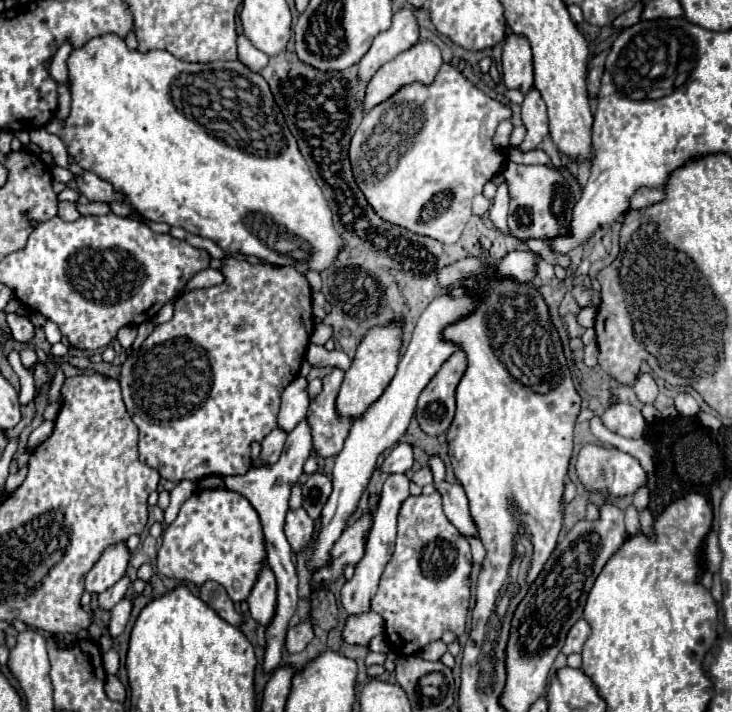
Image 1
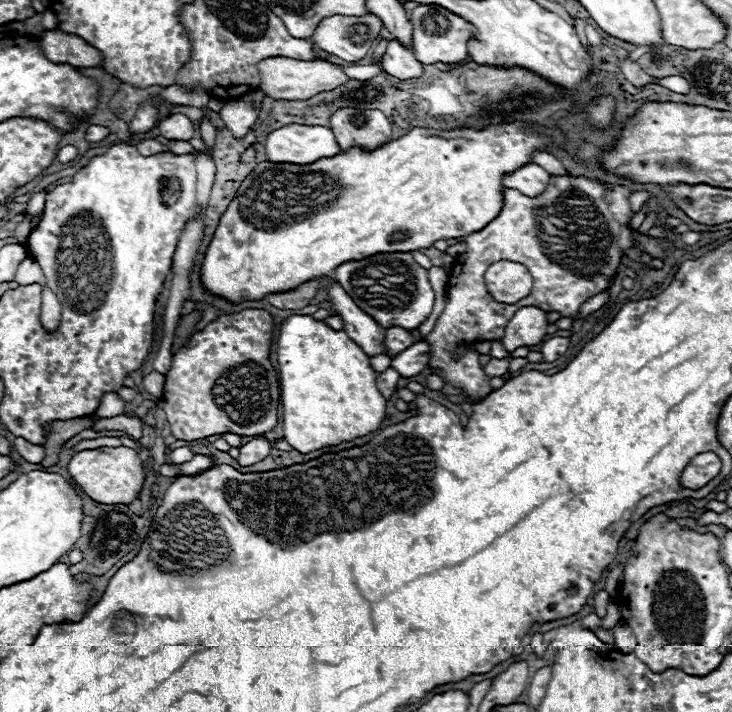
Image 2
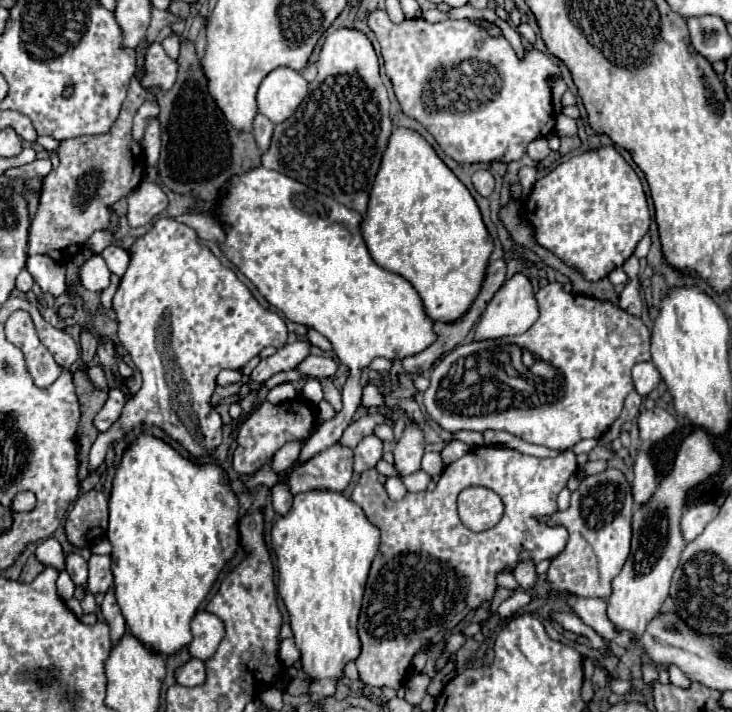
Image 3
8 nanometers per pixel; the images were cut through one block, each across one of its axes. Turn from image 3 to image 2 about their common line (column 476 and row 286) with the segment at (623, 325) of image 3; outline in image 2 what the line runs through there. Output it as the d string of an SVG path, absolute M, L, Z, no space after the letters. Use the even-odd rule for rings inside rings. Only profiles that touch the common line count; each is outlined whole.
M380 252L364 260L344 262L332 276L360 310L384 328L400 326L404 330L414 330L430 316L434 306L434 290L428 280L428 270L414 262L412 252Z

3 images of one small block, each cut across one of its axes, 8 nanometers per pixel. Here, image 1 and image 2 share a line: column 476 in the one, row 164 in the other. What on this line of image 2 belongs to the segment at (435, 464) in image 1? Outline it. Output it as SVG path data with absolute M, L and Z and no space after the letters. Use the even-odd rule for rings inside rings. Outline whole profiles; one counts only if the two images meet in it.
M526 164L524 168L518 168L514 174L504 176L504 186L524 192L526 196L540 196L550 182L550 174L540 168L538 164Z

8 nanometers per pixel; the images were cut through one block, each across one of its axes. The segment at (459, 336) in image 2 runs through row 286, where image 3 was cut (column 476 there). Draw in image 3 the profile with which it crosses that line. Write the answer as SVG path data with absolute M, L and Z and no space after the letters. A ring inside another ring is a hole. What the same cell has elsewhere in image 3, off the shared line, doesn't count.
M478 446L472 448L466 456L448 464L432 492L408 492L400 502L388 498L384 486L378 482L378 474L374 468L362 472L360 482L354 486L352 500L364 510L366 518L380 528L382 542L378 556L374 558L370 568L358 620L362 652L356 658L356 668L360 680L366 686L400 688L400 684L404 684L408 678L408 668L416 652L420 652L422 648L430 648L434 642L440 642L470 610L478 608L484 600L492 600L496 592L496 574L500 570L510 572L520 560L526 558L534 558L536 562L540 562L558 556L568 542L568 530L560 524L548 526L542 518L558 510L556 498L576 470L578 462L572 450L564 450L554 458L536 458L512 448ZM470 486L490 488L502 498L504 518L494 528L472 532L460 522L456 498L464 488Z

